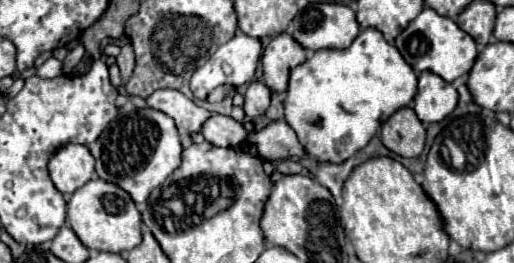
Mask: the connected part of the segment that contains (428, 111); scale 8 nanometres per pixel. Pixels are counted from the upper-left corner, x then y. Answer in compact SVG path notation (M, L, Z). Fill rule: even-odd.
M424 71L418 79L418 93L414 97L412 109L422 123L438 123L448 117L458 105L458 91L452 83L442 81L442 77Z

